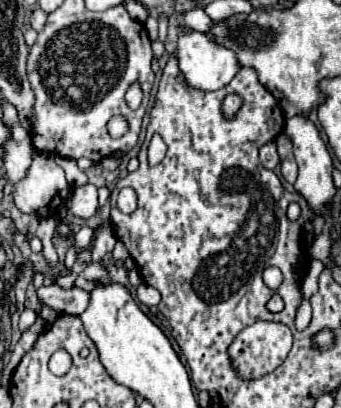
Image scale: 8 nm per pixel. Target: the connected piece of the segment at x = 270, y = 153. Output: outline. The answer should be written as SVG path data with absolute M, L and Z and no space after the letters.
M268 142L260 148L260 162L268 170L274 170L280 164L280 156L278 156L278 150L276 150L274 142Z

